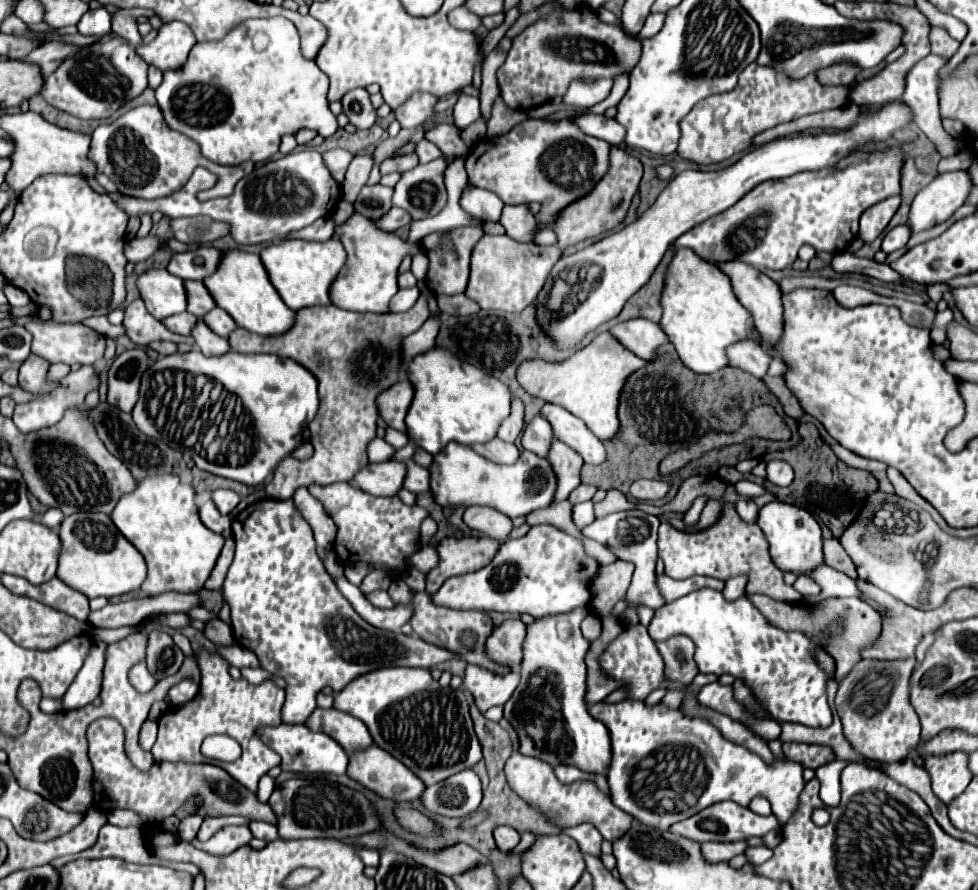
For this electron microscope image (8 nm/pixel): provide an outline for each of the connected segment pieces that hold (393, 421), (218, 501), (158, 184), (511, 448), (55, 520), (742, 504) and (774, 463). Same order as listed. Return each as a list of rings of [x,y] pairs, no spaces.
[[[399,380],[385,392],[377,396],[377,410],[379,416],[387,422],[389,428],[407,432],[407,426],[403,424],[403,418],[409,410],[409,404],[413,400],[413,386],[409,380]]]
[[[215,490],[213,492],[213,502],[221,514],[229,514],[239,504],[239,500],[241,498],[231,490]]]
[[[137,106],[115,122],[97,126],[91,134],[91,148],[87,158],[95,164],[99,174],[109,176],[117,184],[117,190],[123,196],[135,196],[145,200],[165,198],[173,192],[179,192],[197,166],[219,174],[217,190],[213,190],[213,194],[201,194],[199,200],[229,196],[235,184],[243,176],[253,172],[253,162],[243,162],[239,166],[223,166],[207,160],[189,136],[175,132],[165,124],[159,106]]]
[[[497,436],[485,444],[473,444],[471,446],[477,454],[481,454],[483,458],[497,462],[497,464],[513,464],[519,456],[519,450],[515,444],[511,442],[503,442]]]
[[[49,508],[49,510],[41,516],[41,524],[49,526],[51,530],[57,530],[59,524],[61,524],[61,520],[63,520],[63,514],[61,514],[61,510],[55,510],[55,508]]]
[[[739,500],[735,506],[737,506],[739,516],[741,516],[745,522],[755,522],[755,520],[757,520],[759,508],[757,508],[757,504],[755,504],[753,500]]]
[[[771,460],[767,462],[765,480],[769,480],[775,486],[789,486],[793,482],[793,468],[785,460]]]

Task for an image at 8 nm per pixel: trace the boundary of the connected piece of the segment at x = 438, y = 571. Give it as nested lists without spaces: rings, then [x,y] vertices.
[[[485,536],[443,538],[437,546],[439,566],[427,574],[427,594],[435,594],[451,576],[461,576],[485,568],[499,550],[499,542]]]

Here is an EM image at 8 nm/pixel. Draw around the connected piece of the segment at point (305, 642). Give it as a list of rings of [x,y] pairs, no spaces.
[[[263,498],[245,510],[249,512],[237,514],[231,524],[237,548],[235,548],[233,564],[223,584],[223,598],[231,608],[231,626],[233,626],[235,642],[255,652],[263,670],[287,682],[283,722],[303,724],[309,717],[309,712],[315,710],[317,692],[323,690],[325,686],[331,686],[335,692],[339,692],[353,678],[367,674],[371,670],[379,670],[387,666],[431,668],[449,658],[455,658],[455,654],[447,652],[445,648],[427,644],[417,636],[381,632],[379,628],[373,628],[371,624],[361,620],[361,616],[353,610],[353,606],[341,596],[341,592],[337,592],[335,582],[331,580],[331,576],[327,574],[323,562],[315,552],[311,526],[293,506],[291,498],[289,500]]]

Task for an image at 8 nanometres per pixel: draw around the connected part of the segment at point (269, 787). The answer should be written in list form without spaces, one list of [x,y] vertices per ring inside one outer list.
[[[267,774],[259,780],[257,794],[259,794],[259,800],[261,800],[261,802],[267,802],[267,800],[269,800],[269,796],[271,796],[271,792],[273,792],[273,786],[275,786],[275,780],[273,780],[271,776],[267,776]]]

